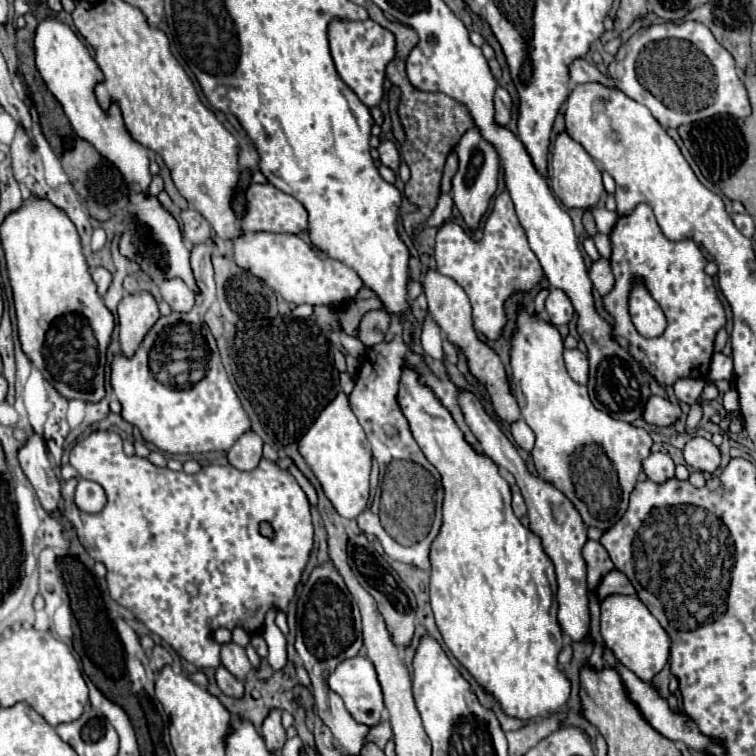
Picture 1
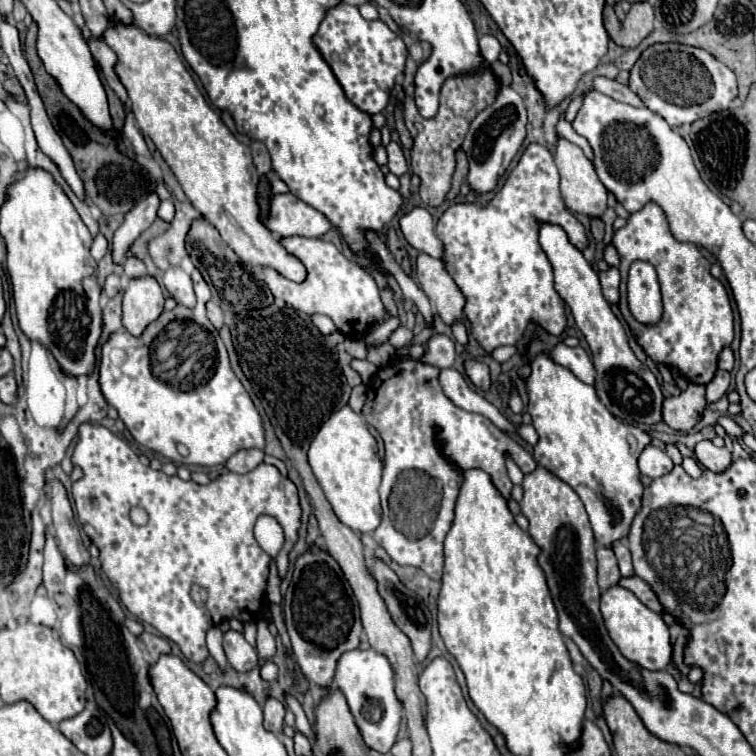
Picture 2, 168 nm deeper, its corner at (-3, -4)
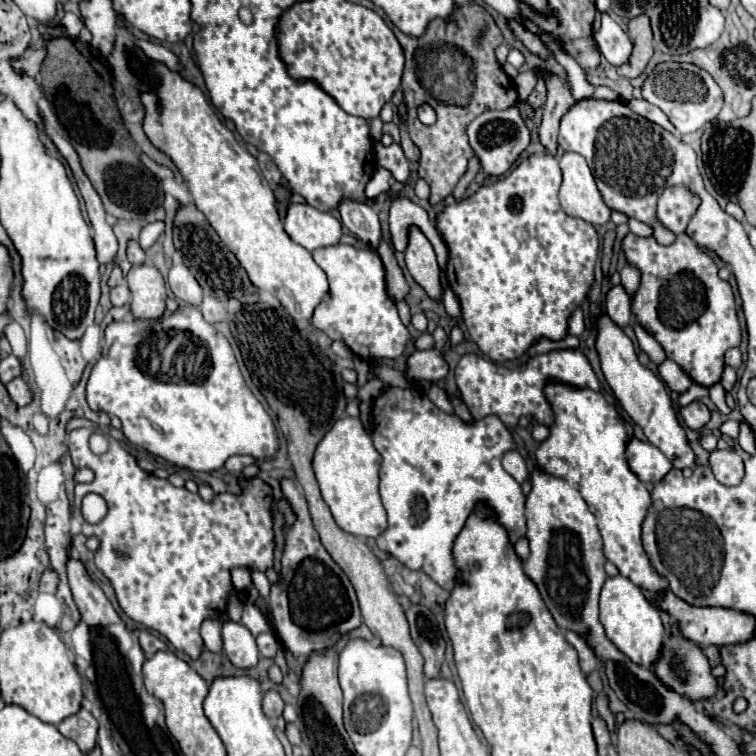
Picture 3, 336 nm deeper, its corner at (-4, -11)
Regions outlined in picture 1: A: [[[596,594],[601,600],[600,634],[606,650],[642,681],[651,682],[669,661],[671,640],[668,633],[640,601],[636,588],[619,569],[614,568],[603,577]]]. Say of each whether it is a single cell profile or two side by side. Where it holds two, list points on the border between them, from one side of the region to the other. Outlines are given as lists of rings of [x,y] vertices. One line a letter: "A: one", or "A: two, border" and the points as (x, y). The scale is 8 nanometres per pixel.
A: two, border (636, 596), (614, 592), (601, 600)

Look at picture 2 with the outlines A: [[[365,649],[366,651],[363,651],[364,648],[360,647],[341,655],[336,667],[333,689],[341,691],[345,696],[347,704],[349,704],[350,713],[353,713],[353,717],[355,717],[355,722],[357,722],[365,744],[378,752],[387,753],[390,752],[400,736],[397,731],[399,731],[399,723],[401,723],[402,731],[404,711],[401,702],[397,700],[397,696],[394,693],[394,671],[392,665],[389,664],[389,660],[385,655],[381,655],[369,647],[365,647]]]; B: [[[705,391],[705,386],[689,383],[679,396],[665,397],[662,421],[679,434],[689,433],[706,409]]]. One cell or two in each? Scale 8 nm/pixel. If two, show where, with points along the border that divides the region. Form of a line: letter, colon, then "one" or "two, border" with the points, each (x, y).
A: one
B: one

